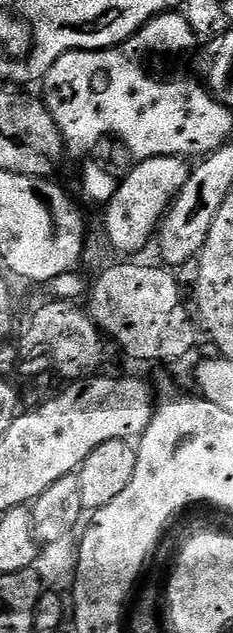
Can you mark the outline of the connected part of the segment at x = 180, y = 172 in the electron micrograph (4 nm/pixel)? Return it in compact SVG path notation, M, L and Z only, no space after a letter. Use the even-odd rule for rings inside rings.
M183 156L148 158L134 166L128 177L119 182L117 192L103 212L106 239L122 253L136 253L145 247L151 235L153 238L191 175L191 166Z

